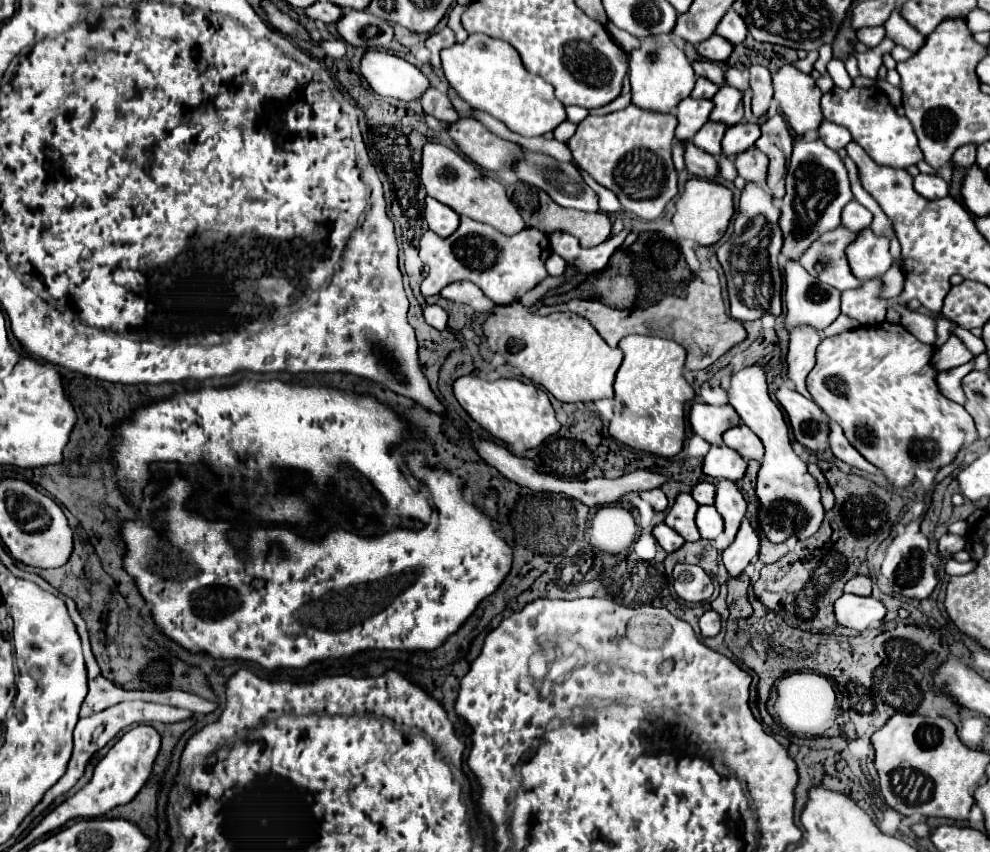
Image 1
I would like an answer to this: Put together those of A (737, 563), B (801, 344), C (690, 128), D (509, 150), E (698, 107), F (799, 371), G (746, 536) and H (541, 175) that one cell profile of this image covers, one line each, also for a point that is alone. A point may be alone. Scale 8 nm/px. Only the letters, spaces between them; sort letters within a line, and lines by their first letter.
A G
B F
C E
D
H

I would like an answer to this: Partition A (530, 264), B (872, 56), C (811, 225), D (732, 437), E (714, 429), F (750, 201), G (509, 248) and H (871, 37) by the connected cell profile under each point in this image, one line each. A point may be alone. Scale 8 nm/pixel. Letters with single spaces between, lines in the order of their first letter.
A G
B
C
D
E
F
H

